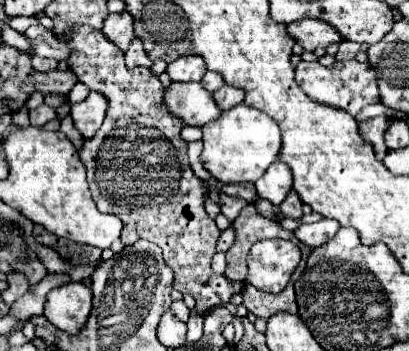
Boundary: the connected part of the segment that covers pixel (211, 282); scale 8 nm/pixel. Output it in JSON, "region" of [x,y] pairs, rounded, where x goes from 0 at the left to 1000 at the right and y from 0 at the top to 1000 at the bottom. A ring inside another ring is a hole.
{"region":[[[188,71],[154,100],[134,100],[169,111],[164,128],[174,151],[164,179],[188,225],[262,276],[267,305],[247,368],[222,396],[203,402],[188,442],[213,481],[213,516],[237,595],[247,607],[276,607],[301,630],[301,698],[325,698],[340,681],[384,692],[399,709],[408,761],[428,778],[423,818],[447,840],[472,840],[487,897],[506,897],[521,875],[560,863],[599,812],[619,812],[653,835],[687,835],[736,744],[731,704],[697,681],[643,681],[616,701],[599,806],[565,806],[550,783],[521,778],[511,744],[526,721],[535,647],[501,607],[506,538],[462,470],[457,402],[438,385],[452,350],[408,311],[394,231],[359,191],[315,202],[301,174],[301,145],[218,71]],[[315,356],[345,368],[306,368]],[[369,368],[384,368],[384,413],[364,413],[359,402]],[[364,504],[423,510],[379,510],[364,521]]]}

